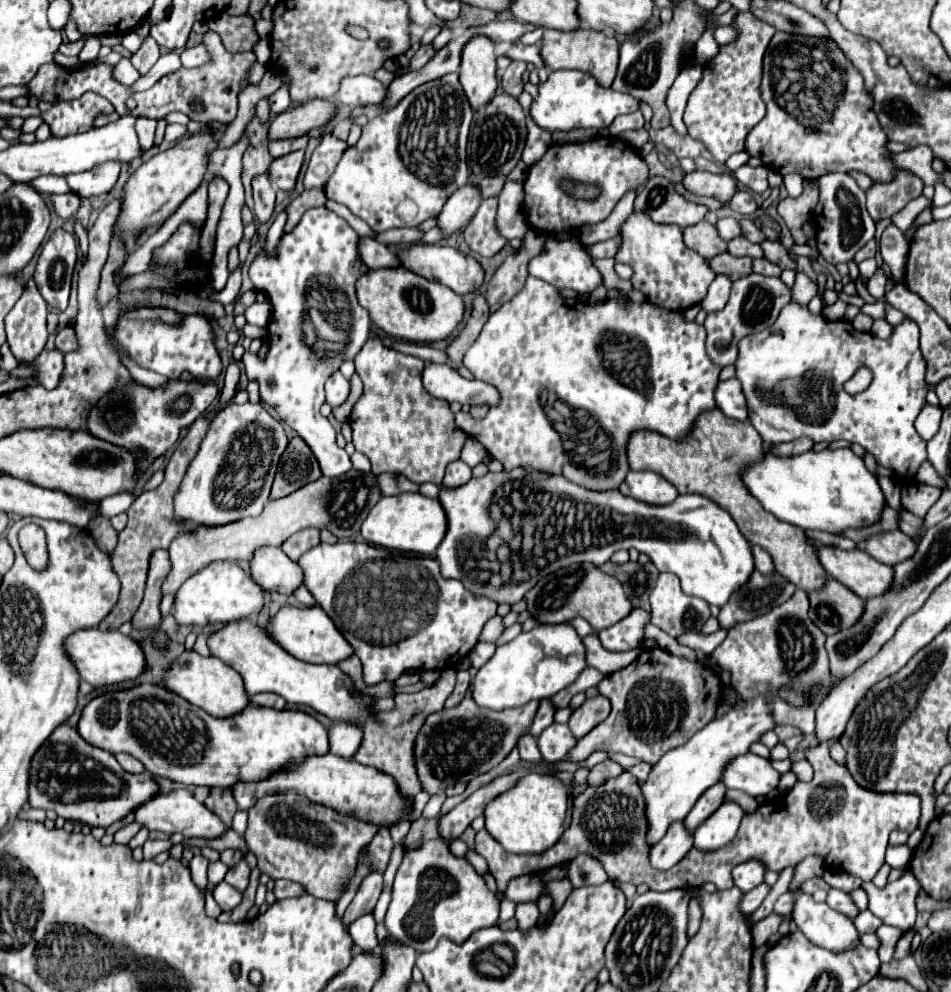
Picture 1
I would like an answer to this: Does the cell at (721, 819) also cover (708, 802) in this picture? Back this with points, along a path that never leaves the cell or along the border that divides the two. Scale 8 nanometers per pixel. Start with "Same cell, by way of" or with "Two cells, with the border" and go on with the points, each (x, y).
Two cells, with the border (694, 832), (726, 800)

